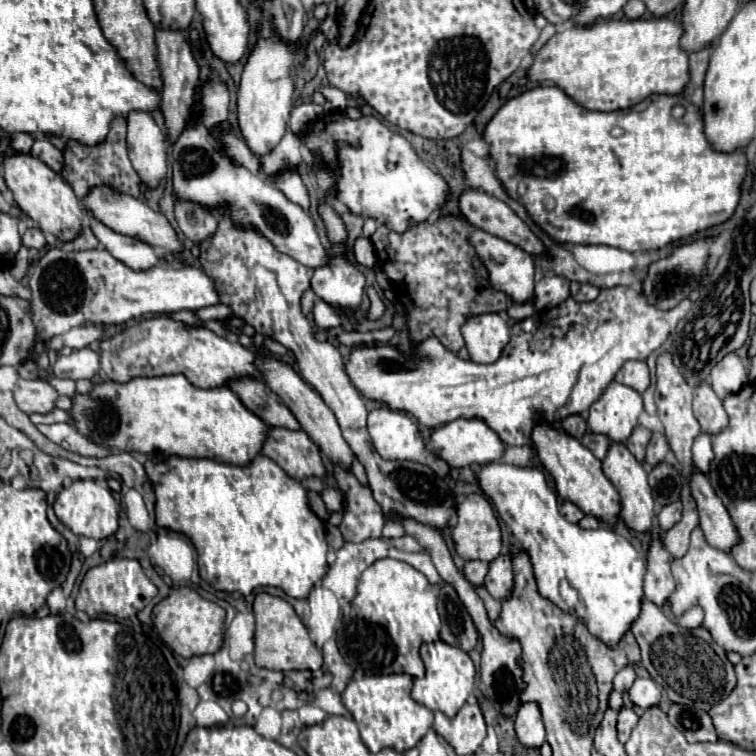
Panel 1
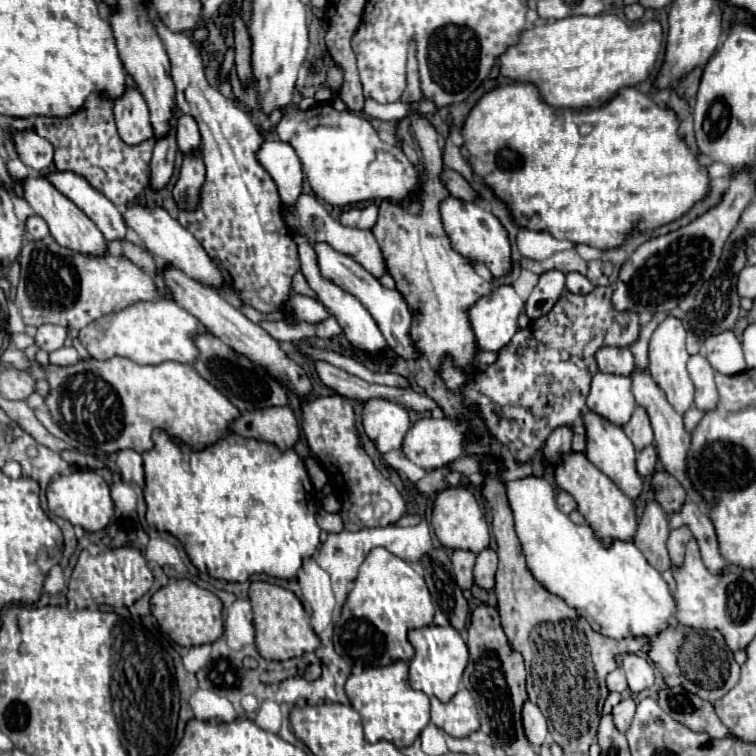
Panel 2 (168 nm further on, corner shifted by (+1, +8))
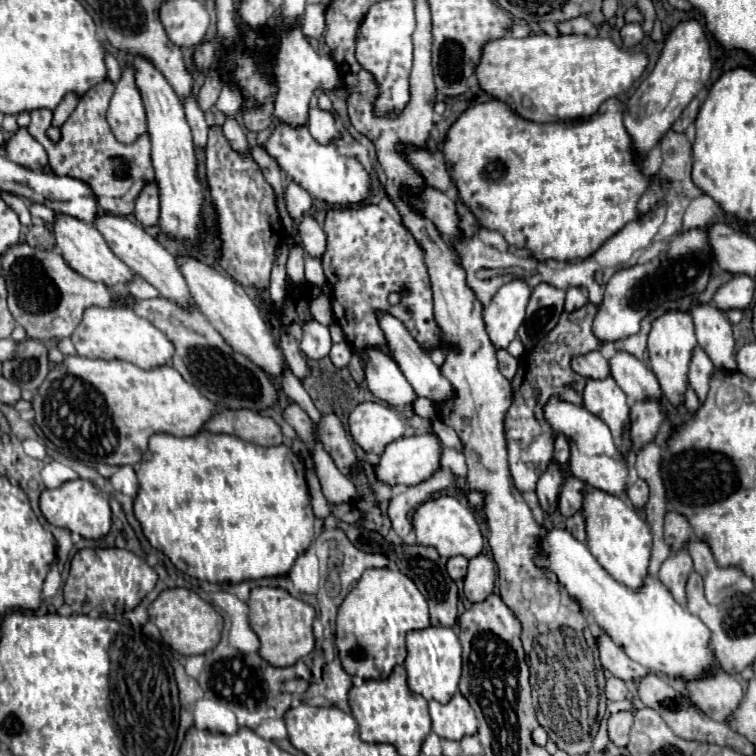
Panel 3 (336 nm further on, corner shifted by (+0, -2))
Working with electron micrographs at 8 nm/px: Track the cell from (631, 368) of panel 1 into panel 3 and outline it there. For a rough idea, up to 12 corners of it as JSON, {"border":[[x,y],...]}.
{"border":[[588,352],[572,360],[572,368],[594,380],[612,376],[608,358]]}

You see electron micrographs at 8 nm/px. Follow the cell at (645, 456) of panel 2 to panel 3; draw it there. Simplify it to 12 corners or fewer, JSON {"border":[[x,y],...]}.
{"border":[[638,478],[626,490],[636,508],[648,502],[648,484]]}

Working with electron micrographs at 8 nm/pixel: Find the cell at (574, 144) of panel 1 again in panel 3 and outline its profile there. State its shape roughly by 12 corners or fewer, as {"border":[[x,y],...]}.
{"border":[[500,100],[442,152],[482,228],[590,258],[652,186],[624,104],[536,124]]}

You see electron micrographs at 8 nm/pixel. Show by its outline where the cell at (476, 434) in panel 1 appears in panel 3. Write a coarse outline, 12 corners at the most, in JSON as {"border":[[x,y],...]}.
{"border":[[432,432],[388,444],[376,474],[416,486],[440,470]]}

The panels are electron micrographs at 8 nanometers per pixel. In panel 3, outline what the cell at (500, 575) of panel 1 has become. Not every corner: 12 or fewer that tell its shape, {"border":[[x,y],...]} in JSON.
{"border":[[480,554],[470,560],[464,594],[482,602],[494,590],[494,562]]}

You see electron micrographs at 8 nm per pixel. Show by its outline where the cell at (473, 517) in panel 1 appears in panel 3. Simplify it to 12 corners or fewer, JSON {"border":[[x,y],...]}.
{"border":[[452,496],[416,508],[414,534],[442,558],[476,558],[480,526]]}

